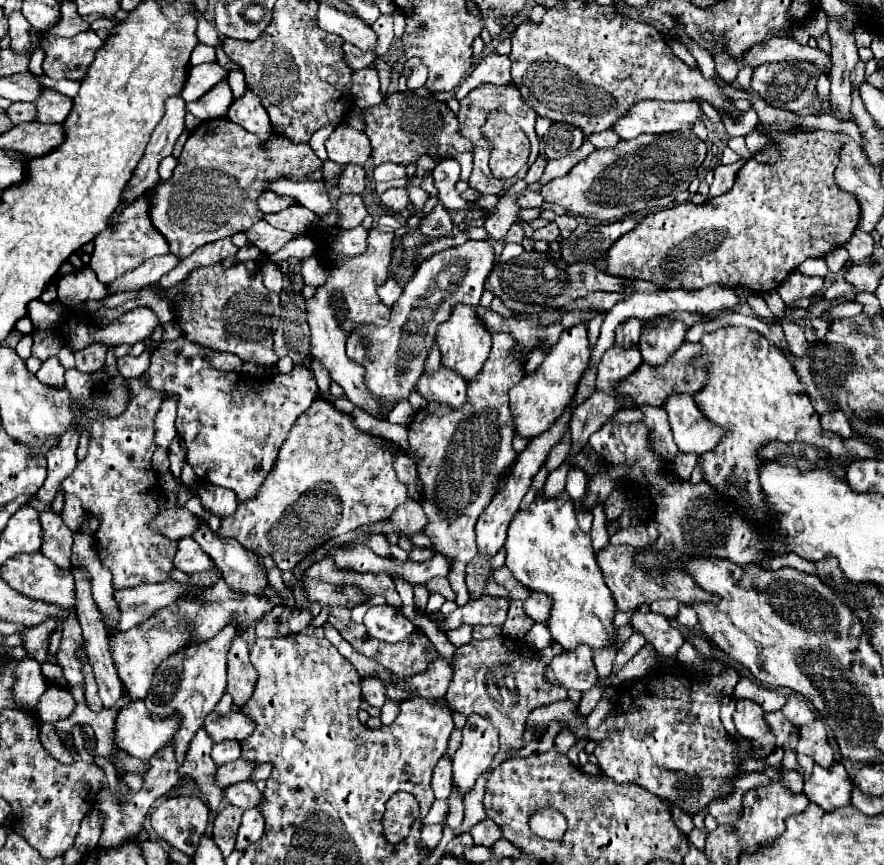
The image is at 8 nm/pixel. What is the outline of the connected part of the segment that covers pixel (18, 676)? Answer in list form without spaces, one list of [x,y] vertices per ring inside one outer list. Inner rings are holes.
[[[21,658],[15,666],[13,678],[15,678],[15,688],[13,688],[15,704],[29,706],[29,710],[35,710],[39,698],[49,688],[49,682],[41,672],[41,664],[35,658]]]

